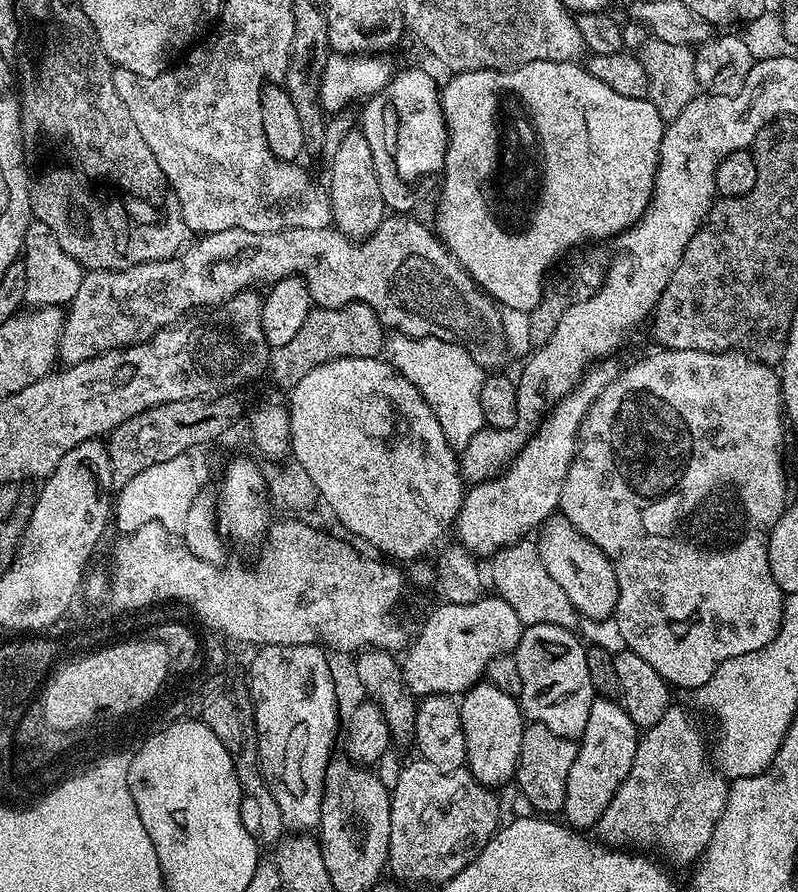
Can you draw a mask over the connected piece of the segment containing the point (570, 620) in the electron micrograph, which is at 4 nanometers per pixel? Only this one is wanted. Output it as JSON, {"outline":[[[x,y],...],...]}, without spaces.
{"outline":[[[525,538],[518,540],[514,544],[507,544],[505,548],[500,549],[495,556],[491,557],[492,564],[492,580],[490,576],[490,584],[494,587],[495,595],[501,596],[506,602],[510,602],[510,606],[514,606],[514,612],[518,614],[521,625],[529,624],[549,624],[550,626],[562,626],[563,628],[575,629],[577,627],[578,613],[575,606],[570,602],[570,598],[566,598],[566,590],[562,590],[562,586],[558,586],[558,582],[554,582],[554,578],[550,578],[550,570],[546,570],[546,566],[540,557],[540,549],[535,543],[531,544],[531,539]]]}

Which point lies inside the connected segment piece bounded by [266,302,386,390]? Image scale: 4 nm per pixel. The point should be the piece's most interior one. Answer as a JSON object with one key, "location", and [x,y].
{"location":[355,330]}

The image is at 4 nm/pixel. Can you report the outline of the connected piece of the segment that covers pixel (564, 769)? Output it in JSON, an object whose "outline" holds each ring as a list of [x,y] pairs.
{"outline":[[[525,723],[514,784],[520,787],[523,799],[532,803],[537,813],[556,814],[563,809],[566,802],[566,778],[570,778],[570,766],[574,766],[577,747],[576,740],[554,734],[554,730],[546,726]]]}

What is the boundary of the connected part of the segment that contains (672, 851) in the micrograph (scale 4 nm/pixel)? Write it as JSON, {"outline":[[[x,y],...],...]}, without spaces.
{"outline":[[[673,706],[666,710],[666,714],[654,726],[650,726],[637,739],[636,749],[634,750],[634,762],[630,766],[630,774],[626,774],[626,778],[622,782],[622,786],[618,786],[618,790],[614,794],[614,798],[610,798],[610,802],[606,806],[606,810],[602,814],[598,825],[598,832],[601,832],[603,843],[608,846],[628,846],[624,844],[633,844],[633,849],[648,850],[644,848],[653,848],[656,852],[661,852],[668,860],[673,860],[676,864],[688,864],[699,861],[703,856],[706,846],[710,842],[710,838],[714,834],[714,826],[718,826],[718,818],[722,818],[722,810],[726,806],[726,798],[728,797],[729,781],[710,763],[709,745],[704,745],[704,736],[700,733],[700,728],[696,725],[696,720],[684,708]]]}

